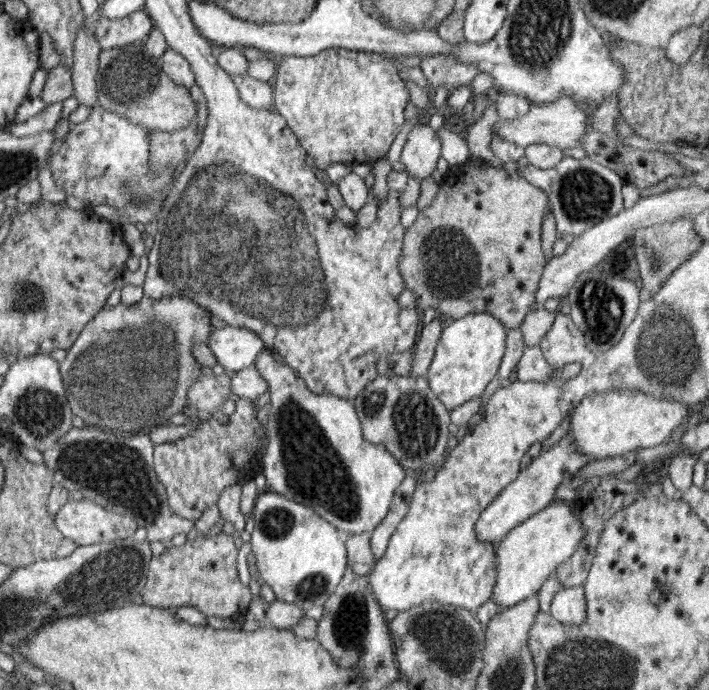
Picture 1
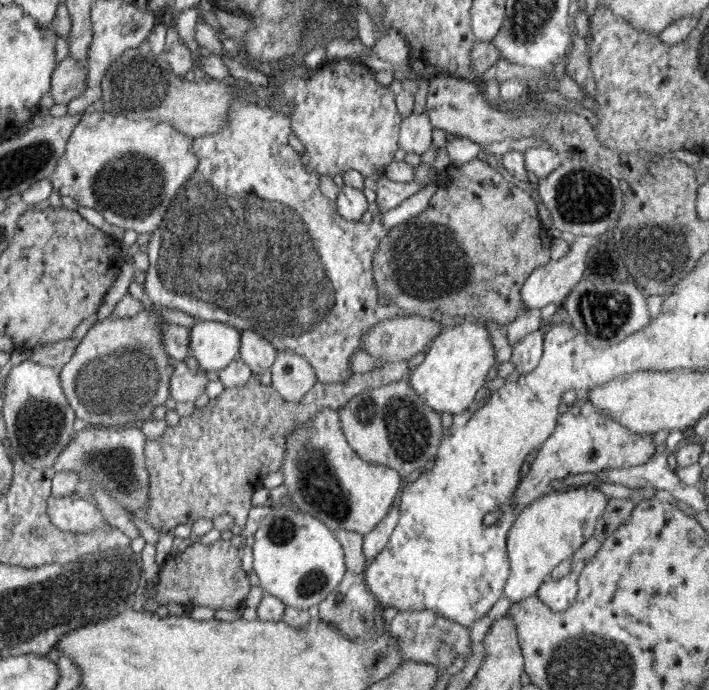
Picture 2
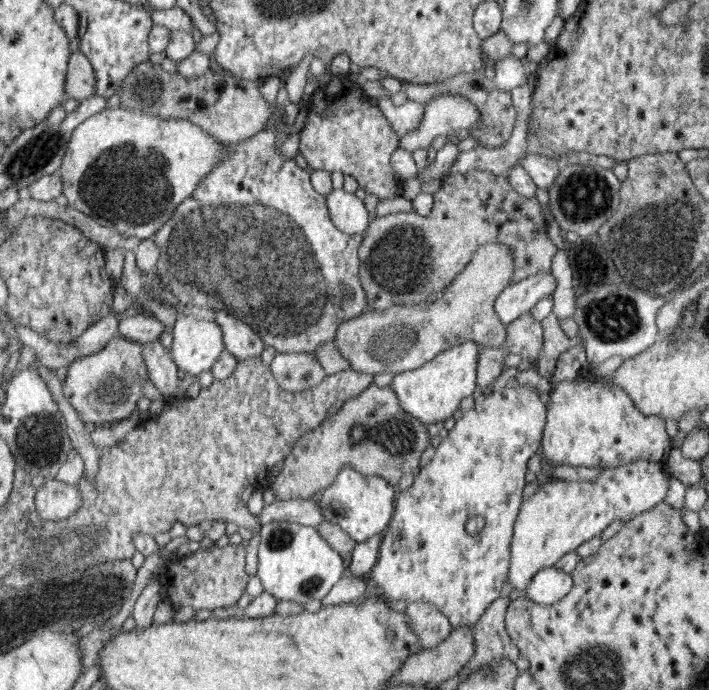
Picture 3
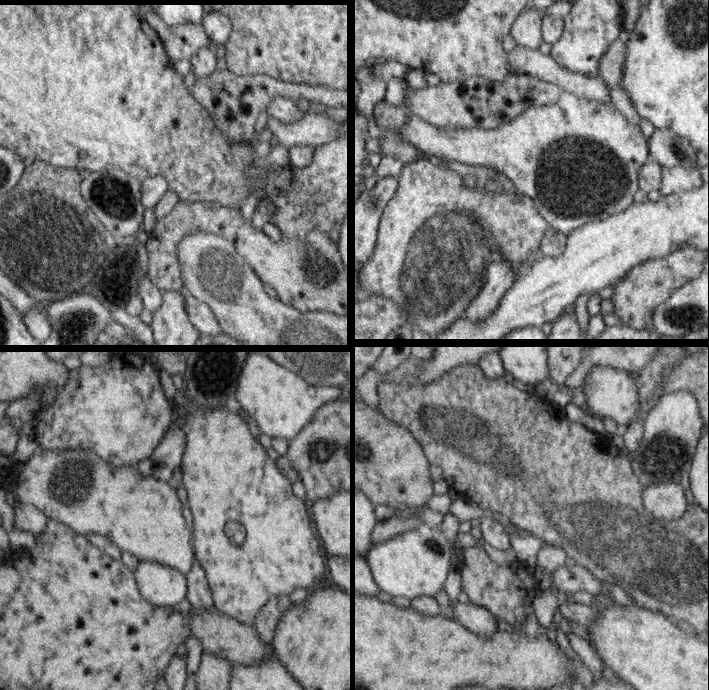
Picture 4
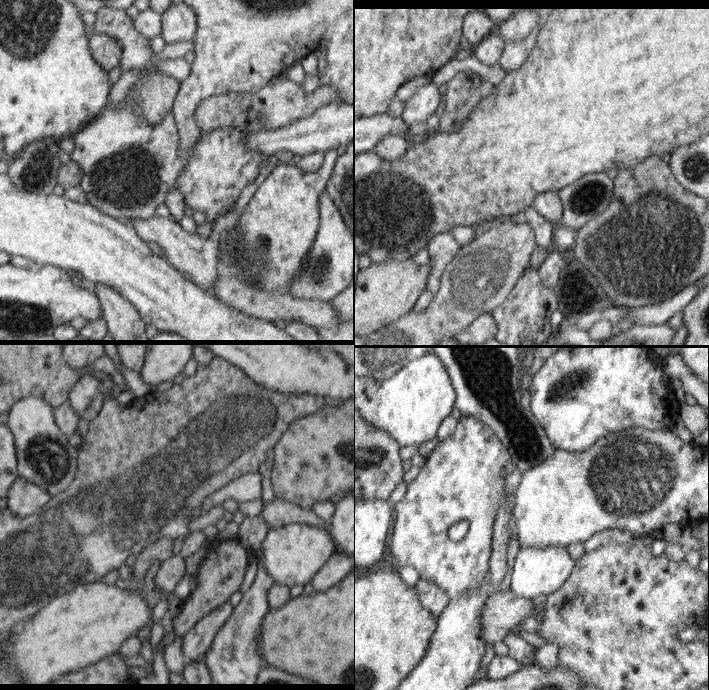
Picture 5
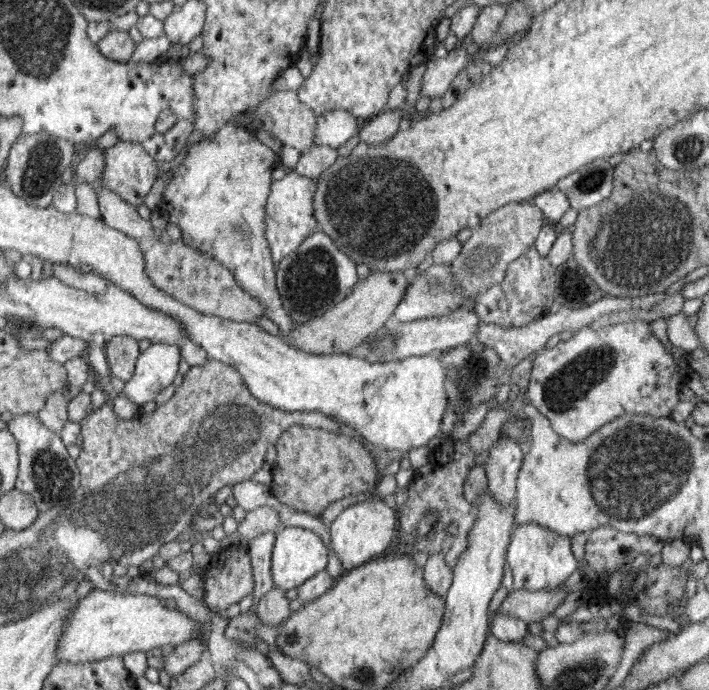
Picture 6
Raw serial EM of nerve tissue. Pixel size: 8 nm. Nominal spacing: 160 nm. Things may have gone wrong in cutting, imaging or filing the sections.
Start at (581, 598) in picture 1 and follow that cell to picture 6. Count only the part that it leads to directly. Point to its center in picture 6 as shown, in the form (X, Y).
(541, 560)

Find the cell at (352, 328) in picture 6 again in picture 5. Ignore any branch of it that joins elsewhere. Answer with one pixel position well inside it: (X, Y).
(385, 292)

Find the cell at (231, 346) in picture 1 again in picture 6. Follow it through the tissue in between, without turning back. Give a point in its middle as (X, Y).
(157, 368)

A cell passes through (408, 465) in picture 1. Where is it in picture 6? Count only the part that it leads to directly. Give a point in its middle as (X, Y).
(314, 468)

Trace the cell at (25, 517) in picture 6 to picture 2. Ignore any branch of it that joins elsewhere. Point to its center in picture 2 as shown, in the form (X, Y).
(73, 514)

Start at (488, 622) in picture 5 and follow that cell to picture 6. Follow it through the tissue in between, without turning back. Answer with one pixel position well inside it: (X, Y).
(529, 606)

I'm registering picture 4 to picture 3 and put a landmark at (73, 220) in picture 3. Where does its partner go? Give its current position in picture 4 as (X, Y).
(634, 214)

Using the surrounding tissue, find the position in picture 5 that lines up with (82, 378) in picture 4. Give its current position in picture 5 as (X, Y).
(620, 374)

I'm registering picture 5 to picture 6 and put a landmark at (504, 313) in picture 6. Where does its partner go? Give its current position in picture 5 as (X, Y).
(503, 322)

